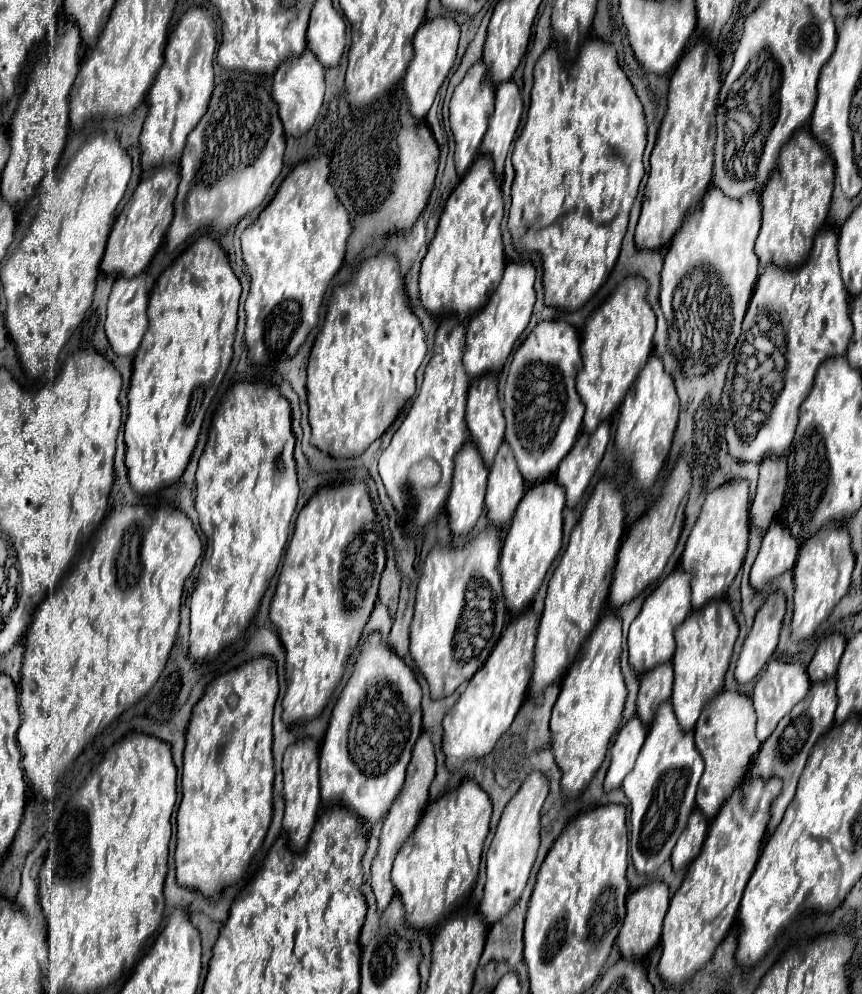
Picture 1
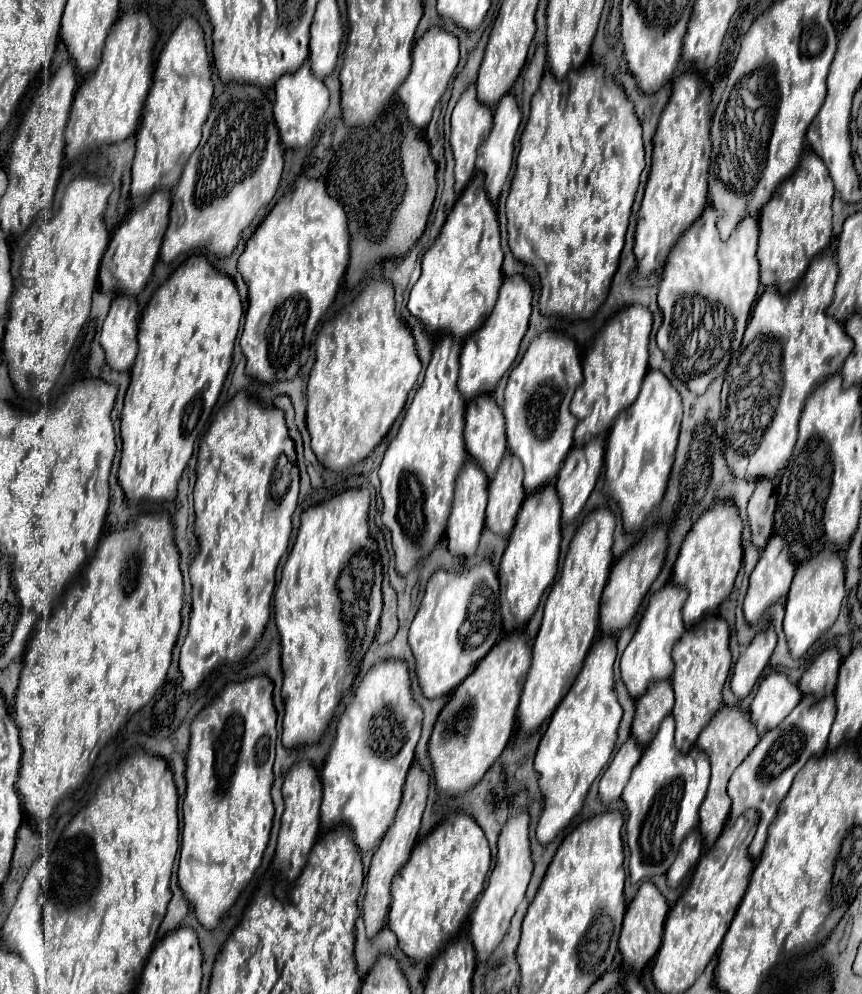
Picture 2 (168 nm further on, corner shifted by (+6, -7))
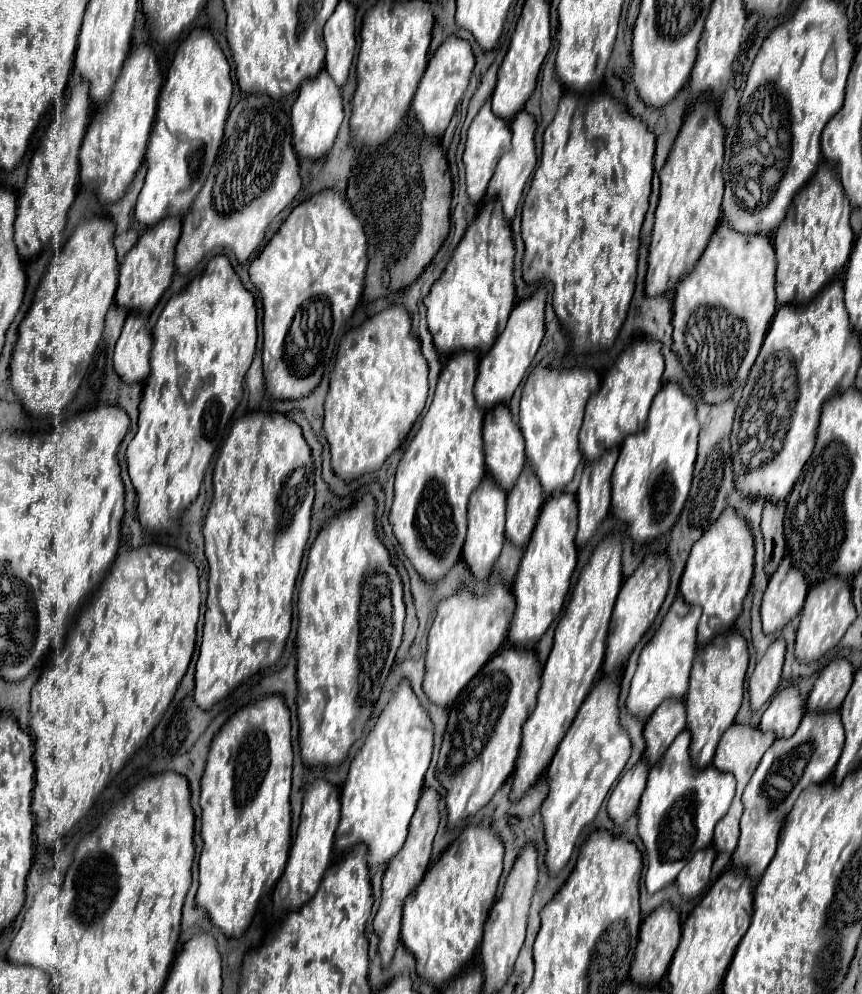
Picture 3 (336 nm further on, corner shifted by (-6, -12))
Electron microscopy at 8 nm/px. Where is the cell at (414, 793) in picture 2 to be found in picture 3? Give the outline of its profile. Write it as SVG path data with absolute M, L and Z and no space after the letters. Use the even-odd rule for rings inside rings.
M426 787L422 791L420 801L418 801L416 813L414 813L414 817L410 821L408 839L406 839L404 847L396 853L396 857L388 863L386 873L384 873L384 879L382 879L382 901L380 901L378 913L374 917L374 931L380 937L378 951L380 951L380 957L382 957L382 965L384 967L390 963L390 959L392 959L392 955L396 951L398 939L400 939L400 921L402 921L402 905L404 905L404 899L418 885L418 881L422 881L422 877L424 877L424 873L428 869L428 863L430 863L432 839L436 835L438 821L440 821L438 803L440 803L440 795L434 789Z

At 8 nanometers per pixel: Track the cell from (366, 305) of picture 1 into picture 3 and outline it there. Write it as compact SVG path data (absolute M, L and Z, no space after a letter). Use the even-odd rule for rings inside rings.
M390 305L382 313L372 315L354 333L346 333L336 353L336 363L330 373L330 391L324 403L324 435L330 445L334 473L344 481L352 481L364 473L376 471L412 429L416 417L424 409L426 395L428 365L420 341L412 335L410 313L402 305Z

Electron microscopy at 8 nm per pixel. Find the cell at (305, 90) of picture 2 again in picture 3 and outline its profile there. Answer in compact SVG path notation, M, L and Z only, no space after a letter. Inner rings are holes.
M324 69L314 79L302 81L298 89L298 99L294 101L290 113L292 141L294 141L296 155L308 159L324 157L336 139L342 119L344 119L344 109L342 109L340 89L334 85L334 81L330 81L330 75Z

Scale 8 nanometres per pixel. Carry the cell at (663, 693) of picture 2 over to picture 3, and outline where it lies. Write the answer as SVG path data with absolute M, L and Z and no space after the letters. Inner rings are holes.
M662 701L662 705L652 713L644 725L646 751L644 759L648 765L656 765L664 751L670 747L674 737L686 729L686 705L678 701Z

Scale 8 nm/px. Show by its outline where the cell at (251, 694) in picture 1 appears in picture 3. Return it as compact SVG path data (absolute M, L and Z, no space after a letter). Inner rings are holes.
M266 695L260 697L256 701L252 701L246 709L240 709L238 713L234 713L224 725L222 729L214 735L212 745L210 745L210 753L208 753L208 761L206 761L206 769L202 775L202 795L200 795L200 807L202 807L202 839L204 839L204 849L200 855L200 863L198 863L198 893L196 893L196 903L198 907L202 907L212 923L226 935L226 937L240 937L250 921L252 915L256 911L258 899L264 891L264 885L270 881L276 883L282 875L282 869L286 865L286 857L288 857L288 849L290 849L290 775L292 775L292 743L290 743L290 711L284 703L284 699L280 695Z

